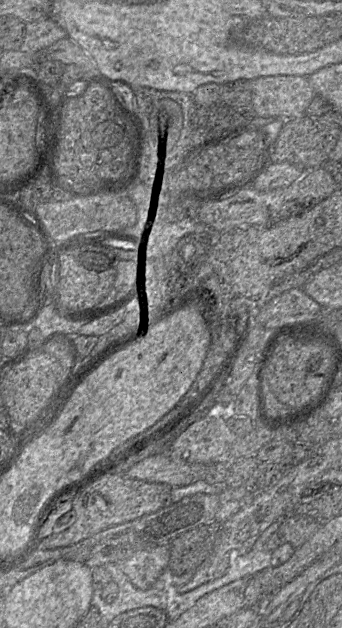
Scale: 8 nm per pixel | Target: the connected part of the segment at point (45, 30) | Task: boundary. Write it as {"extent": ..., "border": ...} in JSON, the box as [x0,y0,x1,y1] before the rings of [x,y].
{"extent":[19,19,67,53],"border":[[[53,19],[26,23],[25,36],[19,51],[36,53],[67,37],[67,32]]]}

